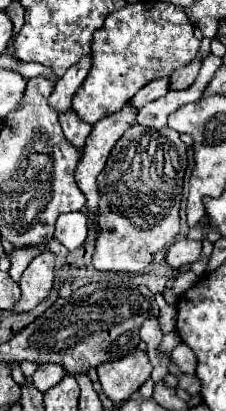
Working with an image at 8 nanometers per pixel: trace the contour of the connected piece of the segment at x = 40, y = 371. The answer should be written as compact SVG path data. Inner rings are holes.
M41 364L37 368L37 372L33 374L33 386L39 392L47 392L55 384L59 384L63 376L65 376L65 370L61 366L57 366L57 364Z

